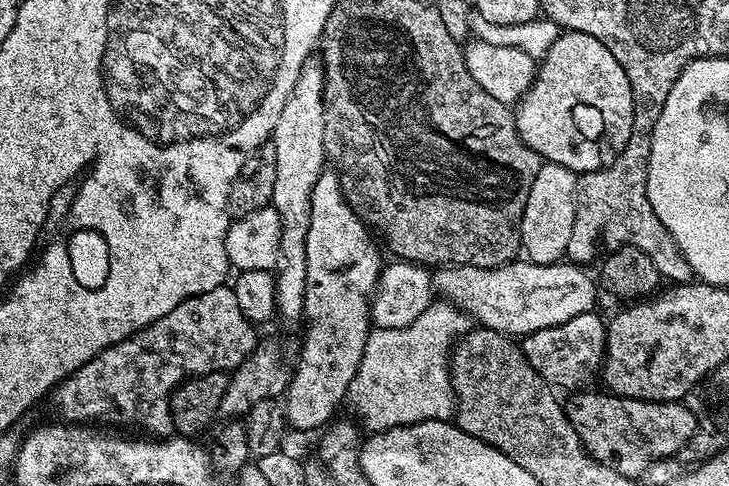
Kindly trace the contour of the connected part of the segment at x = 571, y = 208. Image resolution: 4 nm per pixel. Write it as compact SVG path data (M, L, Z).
M547 162L541 163L538 174L534 174L520 223L520 247L523 255L532 263L558 264L567 257L570 234L574 234L577 179L577 173L566 166Z

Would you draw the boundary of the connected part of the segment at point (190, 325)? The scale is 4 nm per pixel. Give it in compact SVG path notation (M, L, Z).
M221 286L201 296L186 298L170 314L158 318L150 326L128 336L102 351L90 362L86 362L73 376L66 376L54 389L56 396L56 412L61 421L81 426L120 426L116 424L133 424L141 428L141 433L152 438L167 438L173 435L172 394L177 384L189 374L205 372L228 372L235 370L256 351L258 339L257 329L252 321L242 314L238 306L238 298L234 298L231 287Z

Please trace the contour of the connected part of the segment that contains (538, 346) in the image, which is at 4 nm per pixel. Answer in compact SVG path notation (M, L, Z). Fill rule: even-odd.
M593 310L586 314L577 314L570 322L562 322L558 326L546 326L546 330L534 330L534 334L523 337L519 346L524 352L526 362L553 389L568 388L580 390L592 375L601 371L605 360L608 329L606 320L599 316L599 311Z

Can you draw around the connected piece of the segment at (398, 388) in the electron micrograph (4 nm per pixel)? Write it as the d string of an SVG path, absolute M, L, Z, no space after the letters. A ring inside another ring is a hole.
M434 302L405 328L369 331L362 362L346 397L347 407L356 411L355 419L369 433L427 420L451 421L458 401L452 391L450 357L456 341L468 331L468 313L447 302Z

